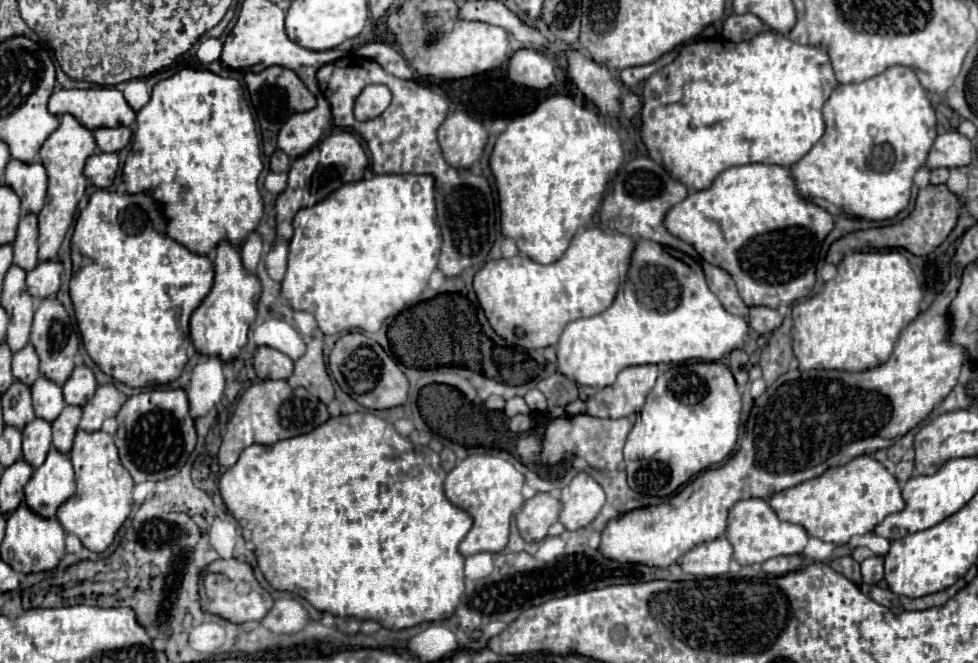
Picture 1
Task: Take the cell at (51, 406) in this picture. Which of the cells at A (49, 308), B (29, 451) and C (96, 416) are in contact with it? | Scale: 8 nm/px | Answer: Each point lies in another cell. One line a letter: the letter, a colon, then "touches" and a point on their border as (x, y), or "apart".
A: touches (51, 381)
B: touches (43, 419)
C: apart

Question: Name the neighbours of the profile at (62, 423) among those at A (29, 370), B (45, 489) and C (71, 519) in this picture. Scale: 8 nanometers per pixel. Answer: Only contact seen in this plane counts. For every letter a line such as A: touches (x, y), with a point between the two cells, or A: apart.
A: apart
B: touches (59, 451)
C: touches (73, 441)

